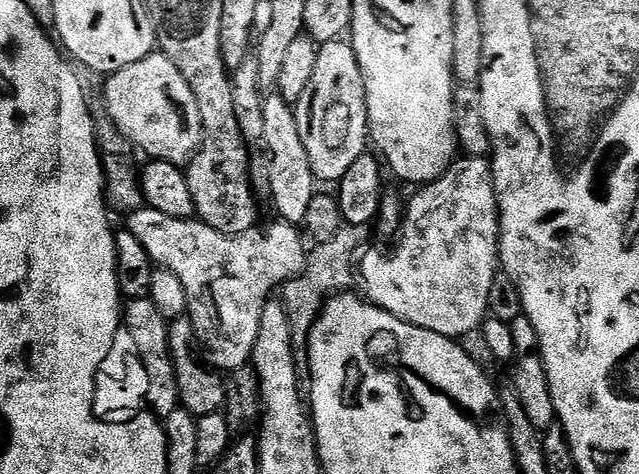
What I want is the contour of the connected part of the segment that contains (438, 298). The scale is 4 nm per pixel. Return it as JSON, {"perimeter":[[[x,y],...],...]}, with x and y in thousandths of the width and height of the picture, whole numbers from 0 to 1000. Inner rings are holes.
{"perimeter":[[[731,331],[728,344],[717,357],[707,352],[685,373],[684,380],[673,384],[667,395],[657,397],[656,407],[649,416],[649,435],[642,435],[640,447],[634,458],[634,485],[637,483],[637,502],[613,530],[612,536],[598,534],[593,525],[576,523],[567,536],[565,549],[559,559],[559,576],[565,586],[565,601],[574,608],[571,616],[573,633],[587,643],[592,652],[599,652],[604,660],[613,660],[621,673],[638,677],[642,686],[651,686],[660,694],[678,698],[684,707],[696,707],[707,715],[725,715],[729,703],[737,703],[751,692],[756,679],[765,667],[768,648],[768,616],[772,614],[772,597],[778,578],[784,568],[781,549],[781,416],[775,409],[775,371],[768,367],[768,344],[761,331]]]}

